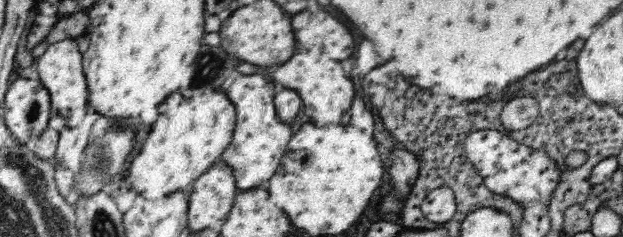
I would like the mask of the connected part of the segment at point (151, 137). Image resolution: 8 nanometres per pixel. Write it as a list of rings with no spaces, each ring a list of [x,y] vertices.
[[[216,89],[196,93],[192,98],[184,98],[178,106],[159,115],[153,129],[147,134],[148,138],[142,144],[138,156],[131,158],[123,180],[129,182],[130,189],[136,194],[142,195],[167,195],[176,191],[190,190],[191,184],[221,158],[232,140],[234,126],[236,126],[236,109],[234,103],[228,99],[226,91]]]

